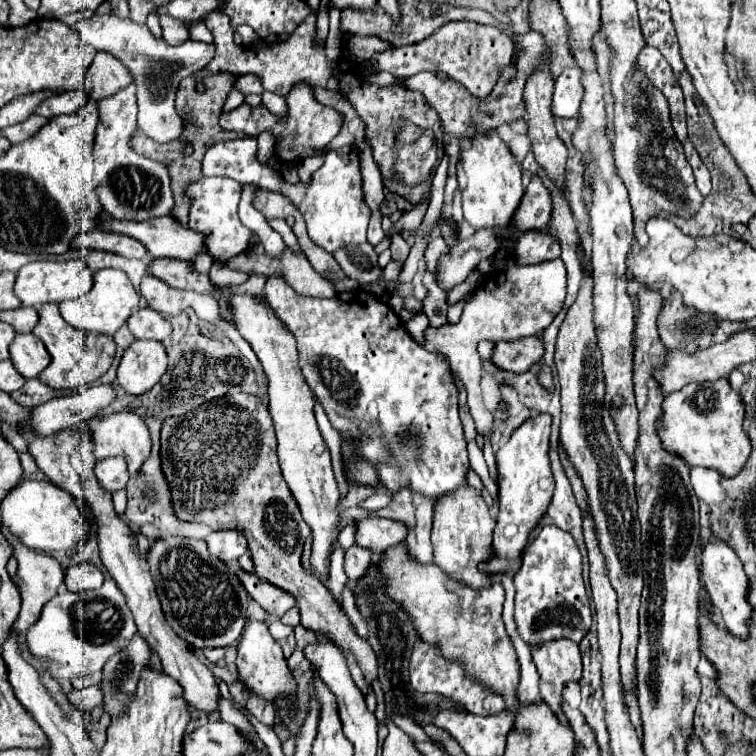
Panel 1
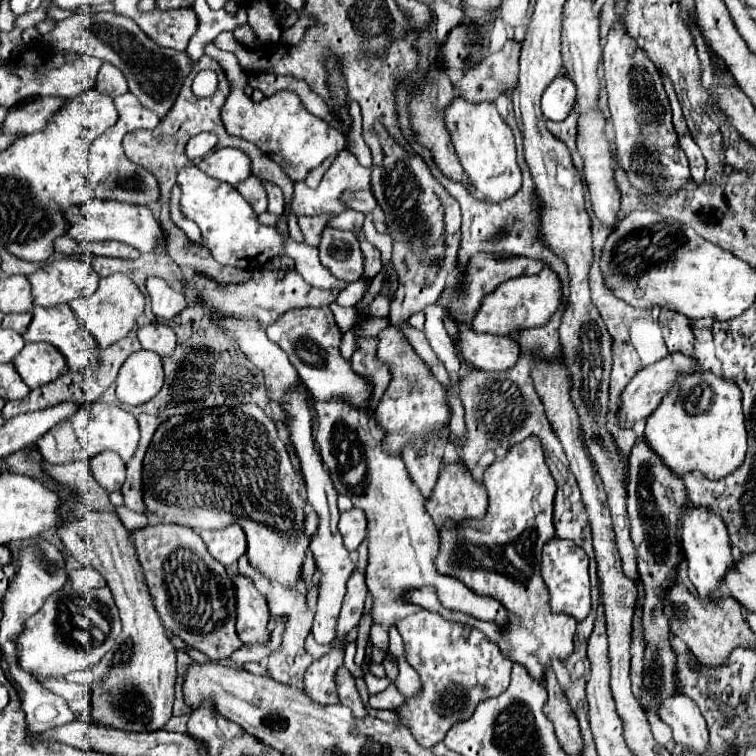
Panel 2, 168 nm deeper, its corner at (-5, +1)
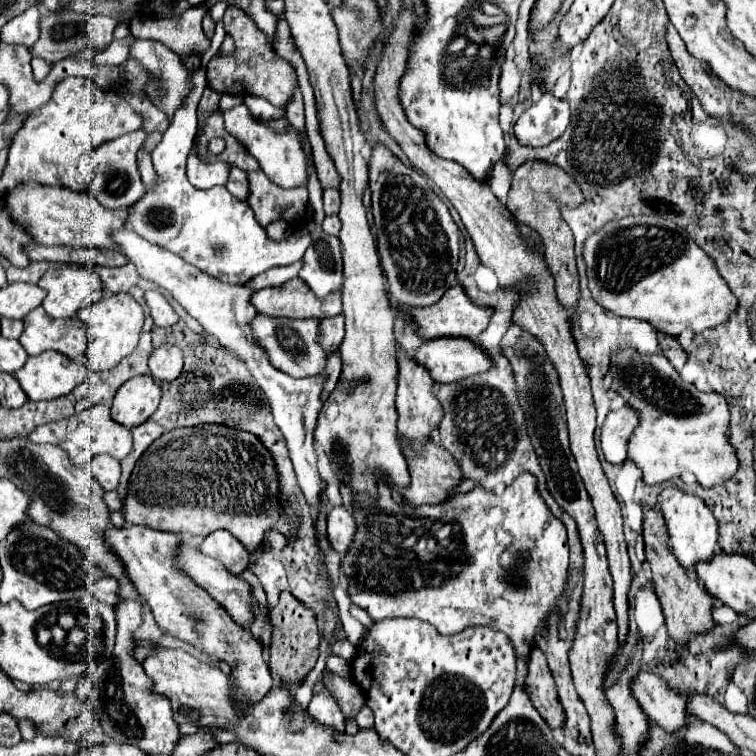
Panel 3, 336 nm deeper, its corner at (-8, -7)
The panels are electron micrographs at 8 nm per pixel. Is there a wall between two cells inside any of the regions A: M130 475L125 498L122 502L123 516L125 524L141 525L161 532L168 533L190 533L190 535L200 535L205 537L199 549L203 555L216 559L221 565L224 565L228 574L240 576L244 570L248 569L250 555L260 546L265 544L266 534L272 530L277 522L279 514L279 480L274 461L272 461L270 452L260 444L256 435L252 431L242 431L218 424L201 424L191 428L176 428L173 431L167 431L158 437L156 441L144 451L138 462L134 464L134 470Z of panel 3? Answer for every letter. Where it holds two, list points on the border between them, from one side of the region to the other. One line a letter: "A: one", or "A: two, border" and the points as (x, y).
A: two, border (205, 537), (214, 530), (225, 529), (250, 554)

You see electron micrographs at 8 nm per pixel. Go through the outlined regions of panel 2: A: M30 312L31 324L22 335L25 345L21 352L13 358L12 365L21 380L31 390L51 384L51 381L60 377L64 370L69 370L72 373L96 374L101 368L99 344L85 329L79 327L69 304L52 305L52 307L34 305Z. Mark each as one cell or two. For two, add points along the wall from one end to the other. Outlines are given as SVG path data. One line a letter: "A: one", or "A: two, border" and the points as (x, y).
A: two, border (25, 342), (43, 341), (52, 344), (64, 357), (66, 369)

